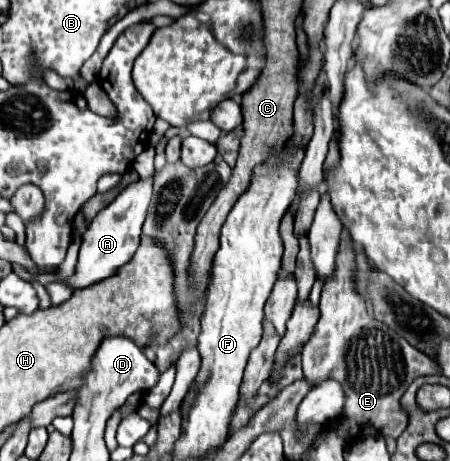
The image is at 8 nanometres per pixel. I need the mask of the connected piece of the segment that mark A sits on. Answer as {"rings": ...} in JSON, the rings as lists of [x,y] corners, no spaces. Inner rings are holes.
{"rings":[[[154,175],[147,179],[139,179],[138,182],[130,184],[126,190],[122,190],[114,202],[110,202],[104,210],[98,212],[98,216],[92,220],[88,230],[82,236],[80,256],[76,264],[76,272],[70,278],[58,278],[48,276],[48,282],[60,282],[66,284],[72,292],[80,288],[88,288],[96,282],[102,282],[116,274],[120,266],[124,266],[132,254],[136,252],[136,246],[140,244],[140,230],[146,218],[146,210],[150,204],[150,196],[153,194]]]}

